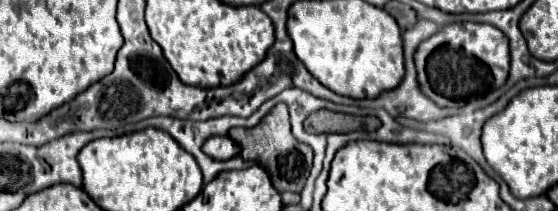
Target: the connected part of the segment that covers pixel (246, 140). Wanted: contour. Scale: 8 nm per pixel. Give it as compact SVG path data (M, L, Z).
M276 104L268 116L262 118L262 122L254 128L232 128L228 136L240 146L240 156L244 160L252 160L262 164L262 168L268 172L274 188L278 192L302 192L306 178L312 168L312 148L298 142L290 132L290 120L288 120L288 106Z

